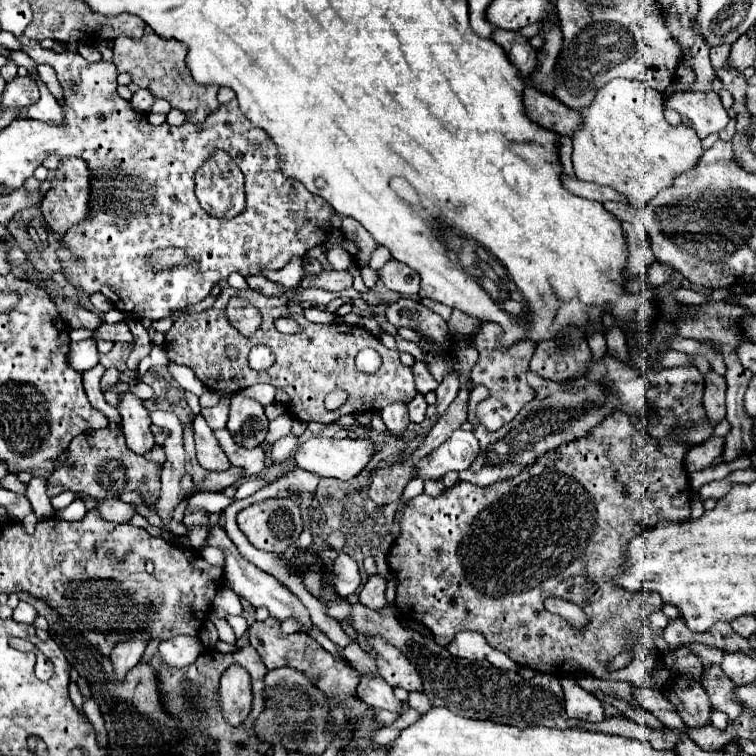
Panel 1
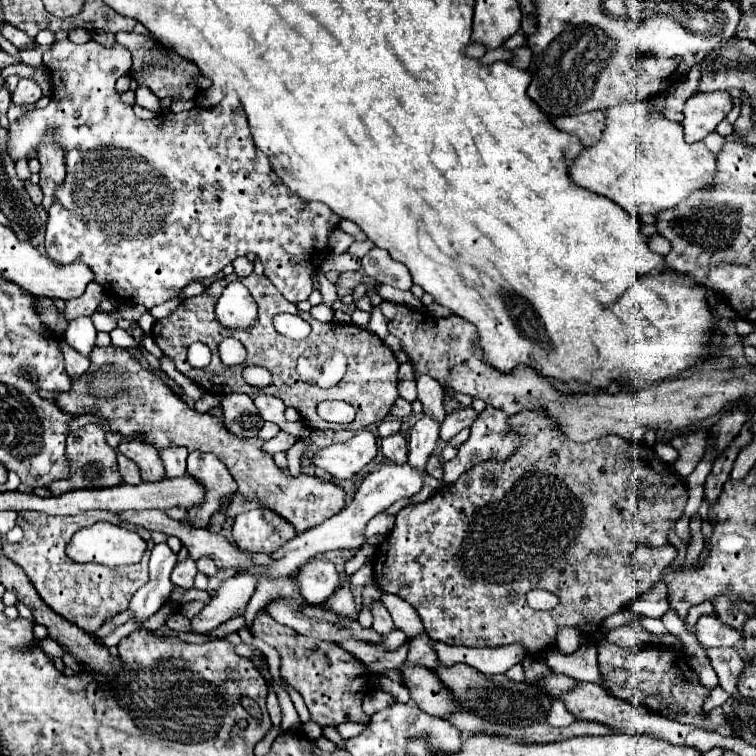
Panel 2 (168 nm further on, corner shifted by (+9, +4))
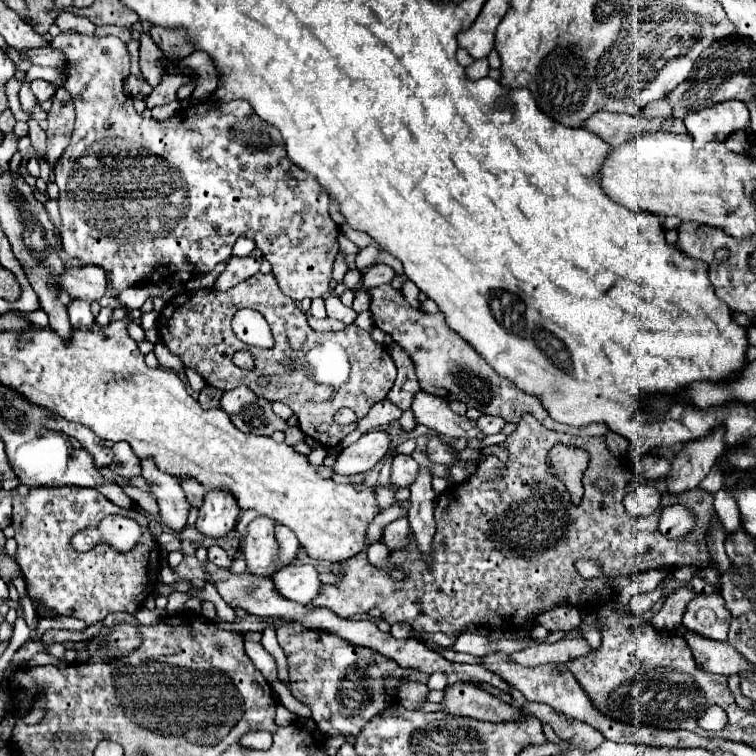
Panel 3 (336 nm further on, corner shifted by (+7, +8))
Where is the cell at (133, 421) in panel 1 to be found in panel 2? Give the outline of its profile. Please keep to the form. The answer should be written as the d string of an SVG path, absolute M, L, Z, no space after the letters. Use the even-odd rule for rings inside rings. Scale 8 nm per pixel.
M142 435L122 439L118 445L118 451L122 455L126 455L128 459L132 459L134 463L138 463L144 481L164 479L164 465L160 461L158 449L154 445L150 445L148 441L144 441Z

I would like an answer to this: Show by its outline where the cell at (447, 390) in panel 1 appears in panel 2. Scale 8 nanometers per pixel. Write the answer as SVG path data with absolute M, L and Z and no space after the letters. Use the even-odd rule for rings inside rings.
M424 413L424 417L410 429L408 463L416 465L416 469L426 467L426 461L432 455L438 441L438 429L440 429L440 423L428 413Z

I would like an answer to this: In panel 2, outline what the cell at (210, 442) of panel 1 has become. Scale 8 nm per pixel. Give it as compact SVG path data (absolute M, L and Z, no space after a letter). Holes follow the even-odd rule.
M190 451L188 455L188 473L196 477L206 489L206 501L204 505L192 509L188 513L188 519L192 521L194 527L206 527L210 517L216 511L224 511L232 493L238 489L236 481L228 473L226 465L216 459L212 453L200 453L200 451ZM224 497L224 501L220 501Z

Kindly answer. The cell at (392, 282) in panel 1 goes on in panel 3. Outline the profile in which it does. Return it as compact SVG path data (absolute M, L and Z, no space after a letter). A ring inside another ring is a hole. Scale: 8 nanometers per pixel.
M368 245L366 249L362 249L358 255L356 255L356 269L358 271L364 271L366 267L374 265L378 259L378 247L376 245Z

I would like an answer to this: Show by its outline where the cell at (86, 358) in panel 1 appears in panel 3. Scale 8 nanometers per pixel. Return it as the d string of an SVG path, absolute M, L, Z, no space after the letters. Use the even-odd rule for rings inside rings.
M70 301L68 315L70 315L70 323L74 327L92 327L92 323L94 323L90 303L86 303L86 301Z

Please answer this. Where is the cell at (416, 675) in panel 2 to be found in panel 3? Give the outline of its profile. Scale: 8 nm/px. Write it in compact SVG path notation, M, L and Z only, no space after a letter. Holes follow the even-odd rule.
M466 683L448 687L442 707L450 715L462 715L478 721L524 721L522 713L518 713L514 705L504 705L498 697L490 697L484 689Z

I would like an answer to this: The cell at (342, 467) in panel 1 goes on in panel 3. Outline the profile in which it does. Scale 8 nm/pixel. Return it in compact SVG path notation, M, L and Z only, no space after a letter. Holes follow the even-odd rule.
M370 431L340 453L334 471L338 475L366 473L390 451L390 443L392 441L386 431Z

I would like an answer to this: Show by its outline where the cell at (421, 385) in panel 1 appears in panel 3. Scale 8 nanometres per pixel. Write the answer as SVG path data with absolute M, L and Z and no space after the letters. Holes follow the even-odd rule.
M390 343L386 349L388 349L394 365L398 367L398 377L396 377L394 387L390 389L390 393L388 393L386 399L388 399L390 403L398 405L398 409L408 411L412 397L420 391L418 379L416 379L416 375L414 375L412 359L410 359L408 353L406 353L400 345L396 345L396 343Z

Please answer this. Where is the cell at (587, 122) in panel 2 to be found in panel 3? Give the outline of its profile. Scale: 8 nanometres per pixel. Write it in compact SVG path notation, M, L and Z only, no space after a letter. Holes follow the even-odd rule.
M600 111L586 121L586 129L590 129L598 137L602 137L610 147L616 149L618 145L630 141L634 133L650 133L660 130L662 121L661 118L647 119L640 114L630 116Z

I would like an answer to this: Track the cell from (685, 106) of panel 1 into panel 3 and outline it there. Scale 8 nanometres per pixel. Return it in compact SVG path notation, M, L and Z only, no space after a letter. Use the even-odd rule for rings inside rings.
M730 99L704 111L690 113L684 125L692 139L698 145L704 145L708 141L726 141L732 133L746 129L750 125L750 115L742 101Z

